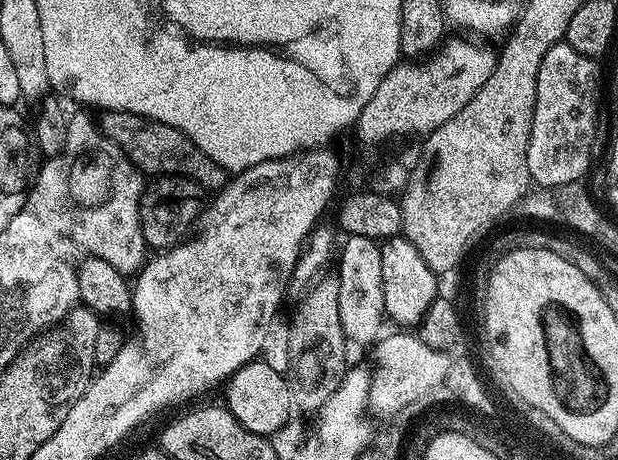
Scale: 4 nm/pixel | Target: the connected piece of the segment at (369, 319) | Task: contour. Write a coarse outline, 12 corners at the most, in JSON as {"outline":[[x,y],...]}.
{"outline":[[379,240],[340,243],[340,325],[347,340],[383,334]]}

